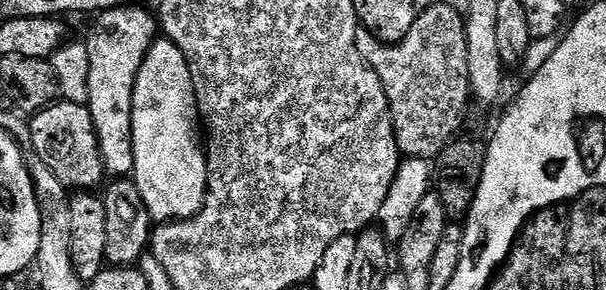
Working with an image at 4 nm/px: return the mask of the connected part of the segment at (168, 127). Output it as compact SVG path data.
M169 39L154 40L135 75L135 85L131 90L130 140L131 166L142 211L147 211L155 222L189 220L198 214L208 193L207 153L201 139L201 117L195 103L195 90L191 86L191 72L181 50Z

